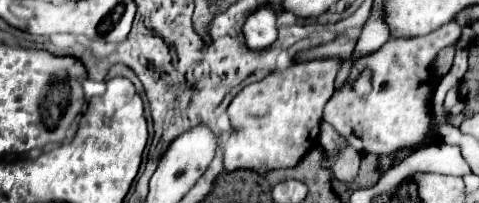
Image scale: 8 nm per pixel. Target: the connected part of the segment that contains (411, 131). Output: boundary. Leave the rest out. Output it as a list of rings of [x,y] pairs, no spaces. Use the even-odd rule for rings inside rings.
[[[458,21],[432,31],[430,35],[418,39],[390,39],[376,53],[354,63],[352,73],[340,93],[334,93],[324,107],[324,121],[328,121],[346,145],[354,147],[358,153],[390,153],[398,149],[416,151],[422,147],[424,139],[432,131],[432,95],[438,79],[432,73],[432,61],[440,49],[456,45],[462,35]],[[364,67],[372,69],[372,93],[360,99],[352,91],[352,81]]]

